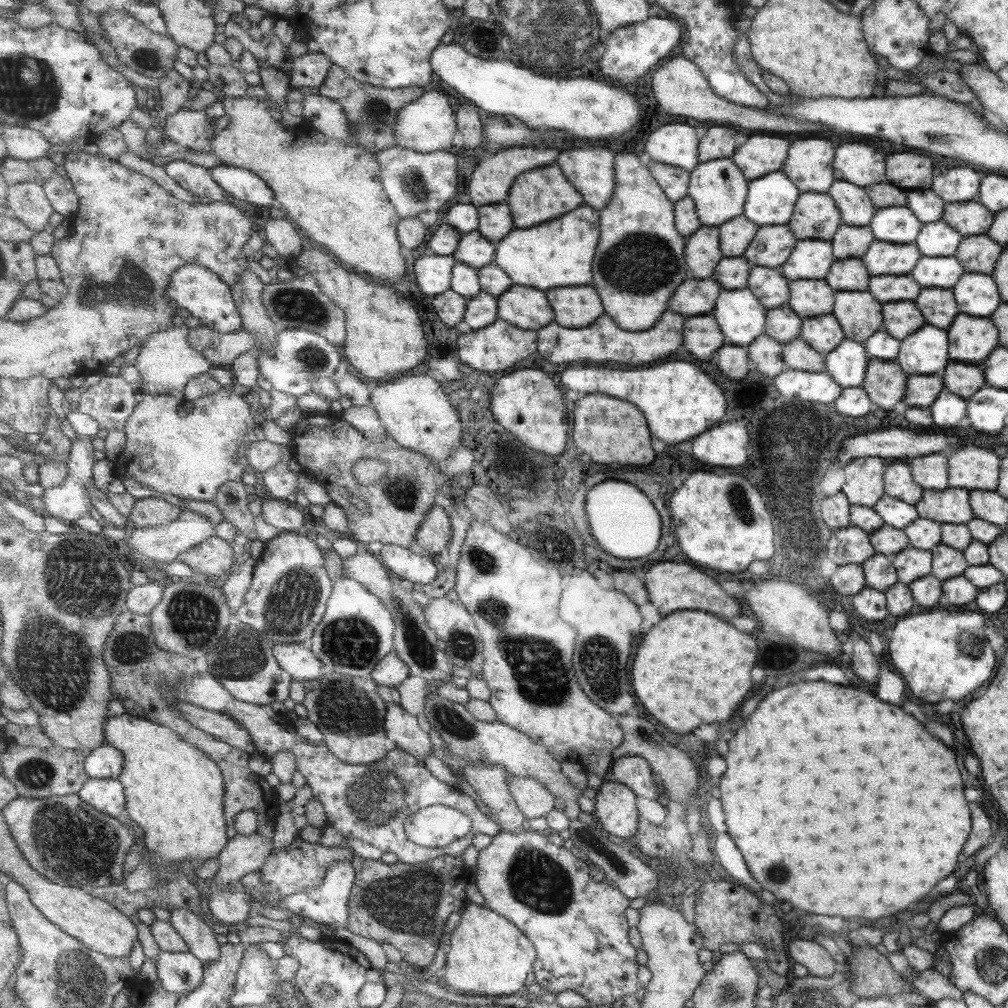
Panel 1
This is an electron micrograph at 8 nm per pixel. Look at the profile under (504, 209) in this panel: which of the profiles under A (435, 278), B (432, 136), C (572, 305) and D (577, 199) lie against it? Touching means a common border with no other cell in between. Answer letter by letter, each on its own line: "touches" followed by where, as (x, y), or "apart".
A: apart
B: apart
C: apart
D: touches (512, 213)

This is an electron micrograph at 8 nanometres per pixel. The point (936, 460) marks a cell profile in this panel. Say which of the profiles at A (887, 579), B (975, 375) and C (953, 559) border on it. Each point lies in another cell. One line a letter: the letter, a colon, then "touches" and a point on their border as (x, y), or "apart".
A: apart
B: apart
C: apart

